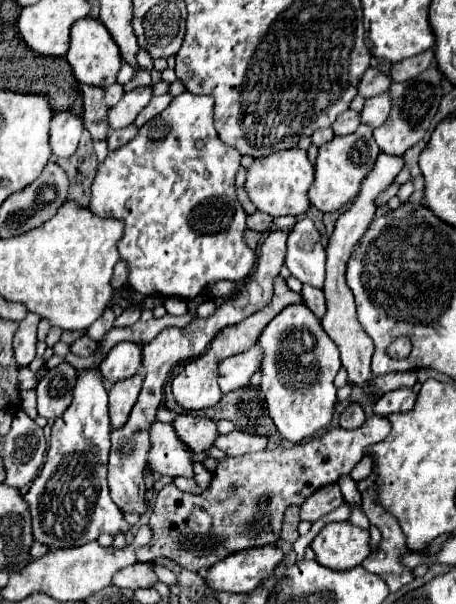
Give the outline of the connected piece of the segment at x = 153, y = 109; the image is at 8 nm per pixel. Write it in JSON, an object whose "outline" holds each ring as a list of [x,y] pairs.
{"outline":[[[166,93],[166,95],[158,95],[158,97],[152,97],[152,101],[138,113],[138,117],[136,117],[136,127],[142,127],[146,121],[150,121],[152,117],[156,117],[158,113],[162,113],[168,105],[170,105],[170,101],[172,101],[172,95],[170,93]]]}

